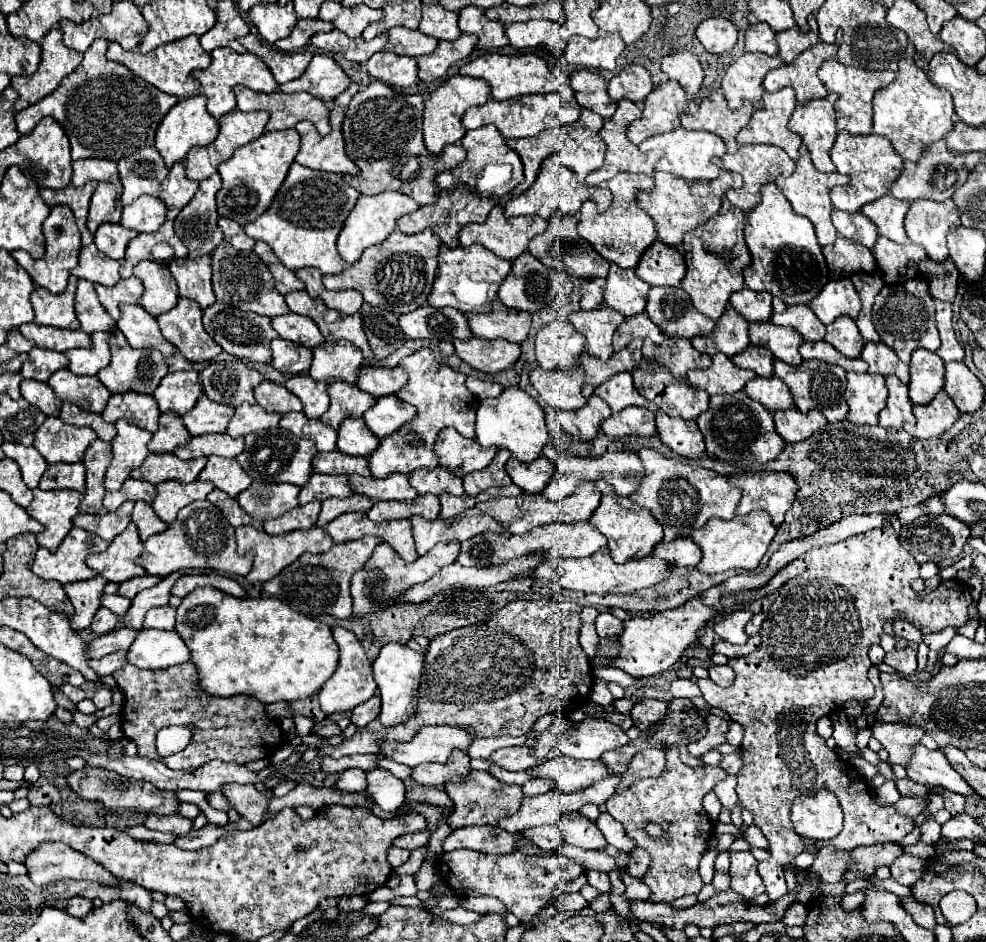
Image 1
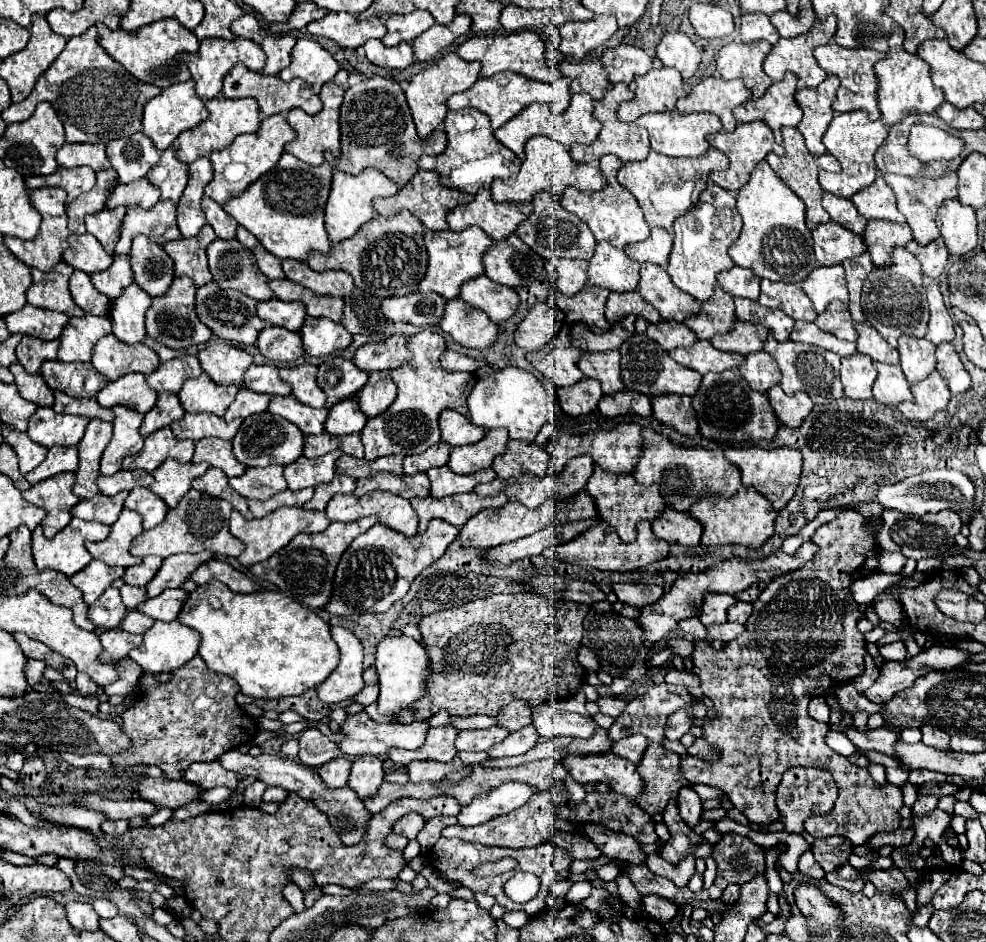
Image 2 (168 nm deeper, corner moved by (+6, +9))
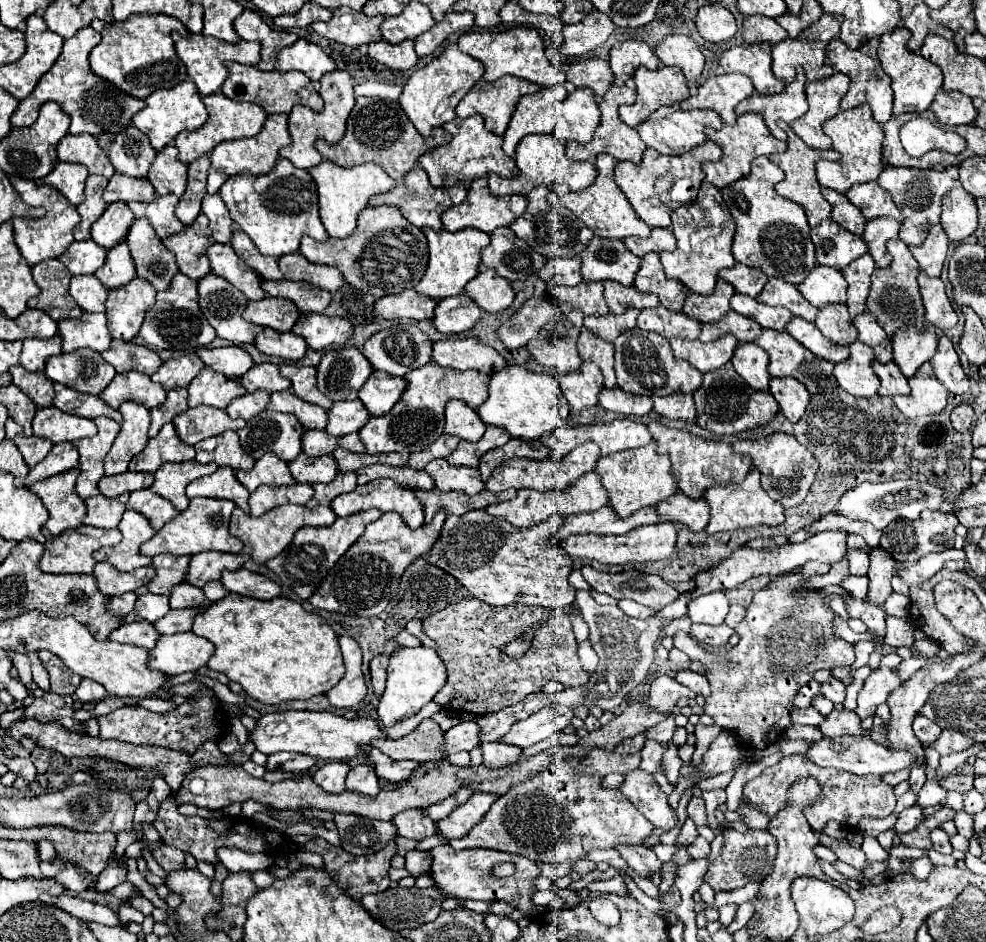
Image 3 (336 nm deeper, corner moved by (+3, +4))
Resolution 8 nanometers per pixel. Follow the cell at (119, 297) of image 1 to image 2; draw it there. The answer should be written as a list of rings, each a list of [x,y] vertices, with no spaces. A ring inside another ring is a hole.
[[[116,255],[114,263],[100,273],[92,273],[94,287],[104,293],[108,299],[116,299],[124,287],[128,287],[134,281],[132,269],[130,269],[130,257],[128,255]]]

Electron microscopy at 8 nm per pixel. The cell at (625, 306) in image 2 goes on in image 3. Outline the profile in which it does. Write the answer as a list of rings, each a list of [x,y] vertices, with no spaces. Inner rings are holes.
[[[605,282],[605,298],[613,314],[623,314],[629,306],[637,310],[659,306],[659,298],[653,294],[641,294],[633,286],[623,286],[619,282]]]

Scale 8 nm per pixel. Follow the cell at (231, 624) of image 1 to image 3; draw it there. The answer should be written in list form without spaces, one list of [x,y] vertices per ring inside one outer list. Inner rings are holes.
[[[235,592],[207,606],[195,616],[193,632],[215,644],[215,652],[207,666],[215,672],[223,672],[231,682],[243,686],[245,694],[261,704],[279,704],[285,700],[307,700],[315,694],[329,692],[345,674],[337,634],[331,626],[315,612],[307,612],[299,602],[283,596],[273,600],[253,600]]]

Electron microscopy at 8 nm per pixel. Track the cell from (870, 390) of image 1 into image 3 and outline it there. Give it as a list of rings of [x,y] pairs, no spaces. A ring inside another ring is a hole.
[[[855,342],[849,346],[849,358],[835,364],[835,378],[839,386],[855,398],[869,398],[875,396],[879,390],[879,378],[871,370],[871,362],[875,360],[873,350],[863,344]]]

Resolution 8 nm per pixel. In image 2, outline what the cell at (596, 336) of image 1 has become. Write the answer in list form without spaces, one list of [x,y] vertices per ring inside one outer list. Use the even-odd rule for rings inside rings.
[[[586,285],[570,297],[560,291],[554,291],[554,297],[556,297],[556,305],[564,311],[566,321],[570,323],[584,321],[586,325],[590,325],[592,331],[602,331],[602,329],[608,329],[610,325],[608,319],[604,317],[608,293],[610,291],[604,287]]]

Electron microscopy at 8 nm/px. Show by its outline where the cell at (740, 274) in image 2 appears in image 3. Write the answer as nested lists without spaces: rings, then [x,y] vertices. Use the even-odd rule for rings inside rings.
[[[735,264],[729,270],[721,270],[719,278],[733,284],[733,288],[741,294],[747,294],[751,298],[757,298],[763,290],[763,286],[767,284],[767,276],[761,270],[753,270],[749,266],[741,266]]]

